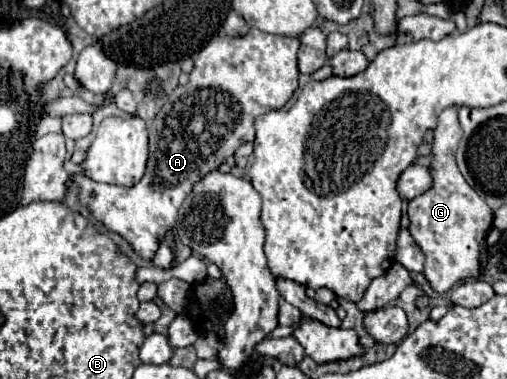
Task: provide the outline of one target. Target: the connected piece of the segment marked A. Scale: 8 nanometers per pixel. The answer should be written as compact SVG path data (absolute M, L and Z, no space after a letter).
M251 28L241 38L215 36L195 58L185 86L177 86L157 114L149 130L149 164L141 182L131 188L93 182L73 176L81 188L81 204L89 206L97 220L121 234L133 250L151 260L165 232L175 226L177 210L191 192L193 182L217 170L243 142L251 142L255 120L269 110L279 110L297 90L299 38L285 38Z

